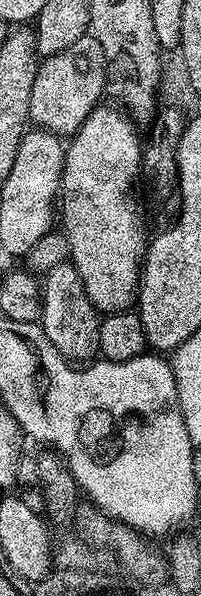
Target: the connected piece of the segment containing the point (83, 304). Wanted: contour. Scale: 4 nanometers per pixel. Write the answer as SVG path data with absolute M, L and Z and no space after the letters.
M73 264L52 267L44 274L40 324L52 347L71 363L89 363L99 356L100 314L84 291L84 283Z

